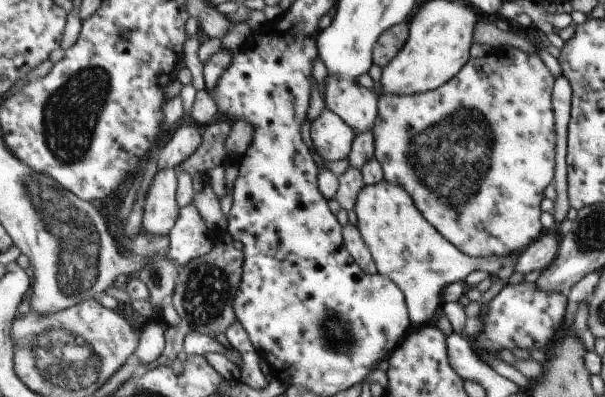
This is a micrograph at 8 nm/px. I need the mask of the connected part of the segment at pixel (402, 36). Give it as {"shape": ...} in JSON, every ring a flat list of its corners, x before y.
{"shape":[[409,21,403,25,395,24,392,29,385,32,375,44,373,63,380,68,387,67,407,44,409,39]]}

